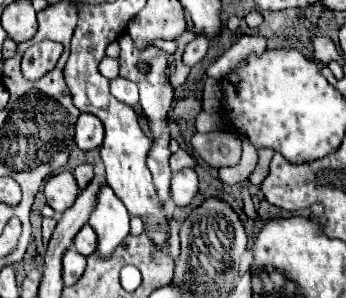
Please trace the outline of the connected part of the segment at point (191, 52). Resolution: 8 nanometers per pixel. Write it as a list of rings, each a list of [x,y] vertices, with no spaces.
[[[196,35],[184,49],[184,63],[188,63],[190,67],[196,65],[208,51],[208,39],[204,35]]]

